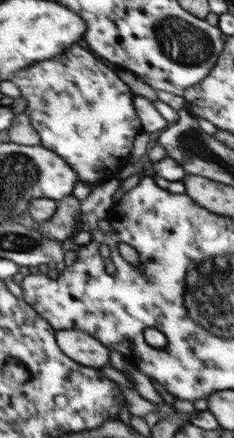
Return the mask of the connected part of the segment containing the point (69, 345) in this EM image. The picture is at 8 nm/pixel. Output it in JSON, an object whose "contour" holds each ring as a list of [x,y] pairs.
{"contour":[[[55,330],[55,340],[64,355],[88,368],[100,369],[108,365],[110,352],[103,343],[82,330]]]}

